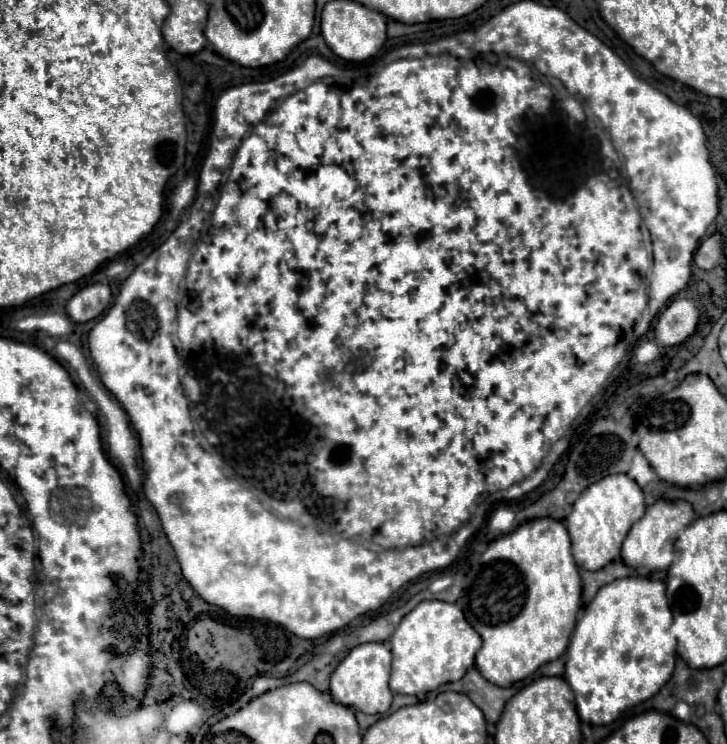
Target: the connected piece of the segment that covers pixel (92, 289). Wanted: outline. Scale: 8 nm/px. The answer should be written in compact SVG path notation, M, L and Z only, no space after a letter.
M105 283L87 285L75 293L67 303L67 315L75 323L87 323L99 317L111 303L111 289Z

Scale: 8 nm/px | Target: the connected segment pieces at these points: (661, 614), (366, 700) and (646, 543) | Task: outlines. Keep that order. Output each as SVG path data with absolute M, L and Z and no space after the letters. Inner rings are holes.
M641 577L615 579L601 587L595 599L585 605L581 619L575 625L565 663L565 681L575 693L577 713L581 721L591 725L609 725L629 705L651 699L673 675L677 659L677 641L669 633L671 609L667 603L665 583Z
M363 643L349 651L331 675L331 697L335 703L355 707L363 713L383 715L391 707L393 691L389 689L391 649L389 643Z
M659 499L659 501L655 501L651 507L647 507L643 519L637 521L637 525L633 525L633 529L627 533L627 537L623 541L621 557L623 557L625 565L629 565L629 567L647 567L651 571L667 569L671 565L671 561L675 559L675 541L677 541L677 537L681 537L681 531L693 519L695 519L695 511L693 511L691 503L687 503L683 499L677 499L677 501Z

